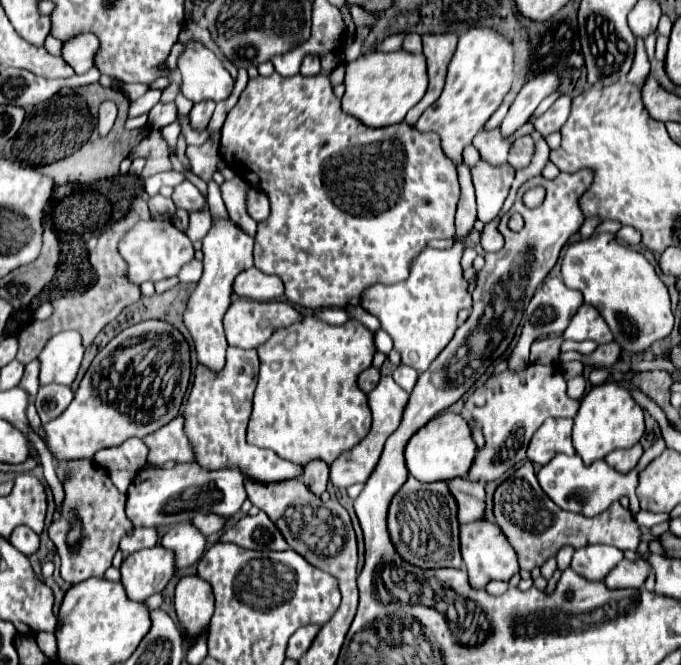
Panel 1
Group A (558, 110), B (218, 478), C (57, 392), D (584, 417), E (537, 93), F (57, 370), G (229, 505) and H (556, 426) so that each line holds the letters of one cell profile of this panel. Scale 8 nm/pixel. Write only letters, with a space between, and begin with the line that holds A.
A
B G
C
D
E
F
H

